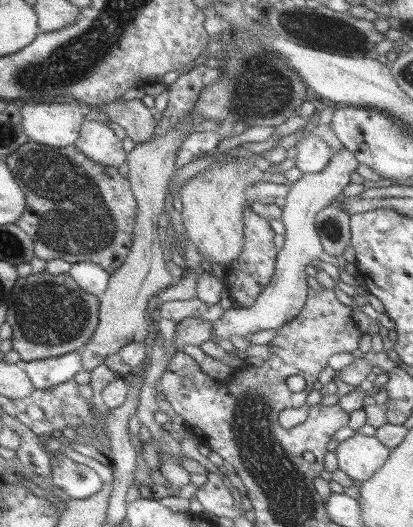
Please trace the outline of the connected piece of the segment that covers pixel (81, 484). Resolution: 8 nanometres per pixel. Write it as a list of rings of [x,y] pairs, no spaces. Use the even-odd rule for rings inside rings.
[[[53,452],[51,481],[65,495],[73,500],[83,500],[95,496],[104,483],[91,466],[73,461],[65,454]]]

